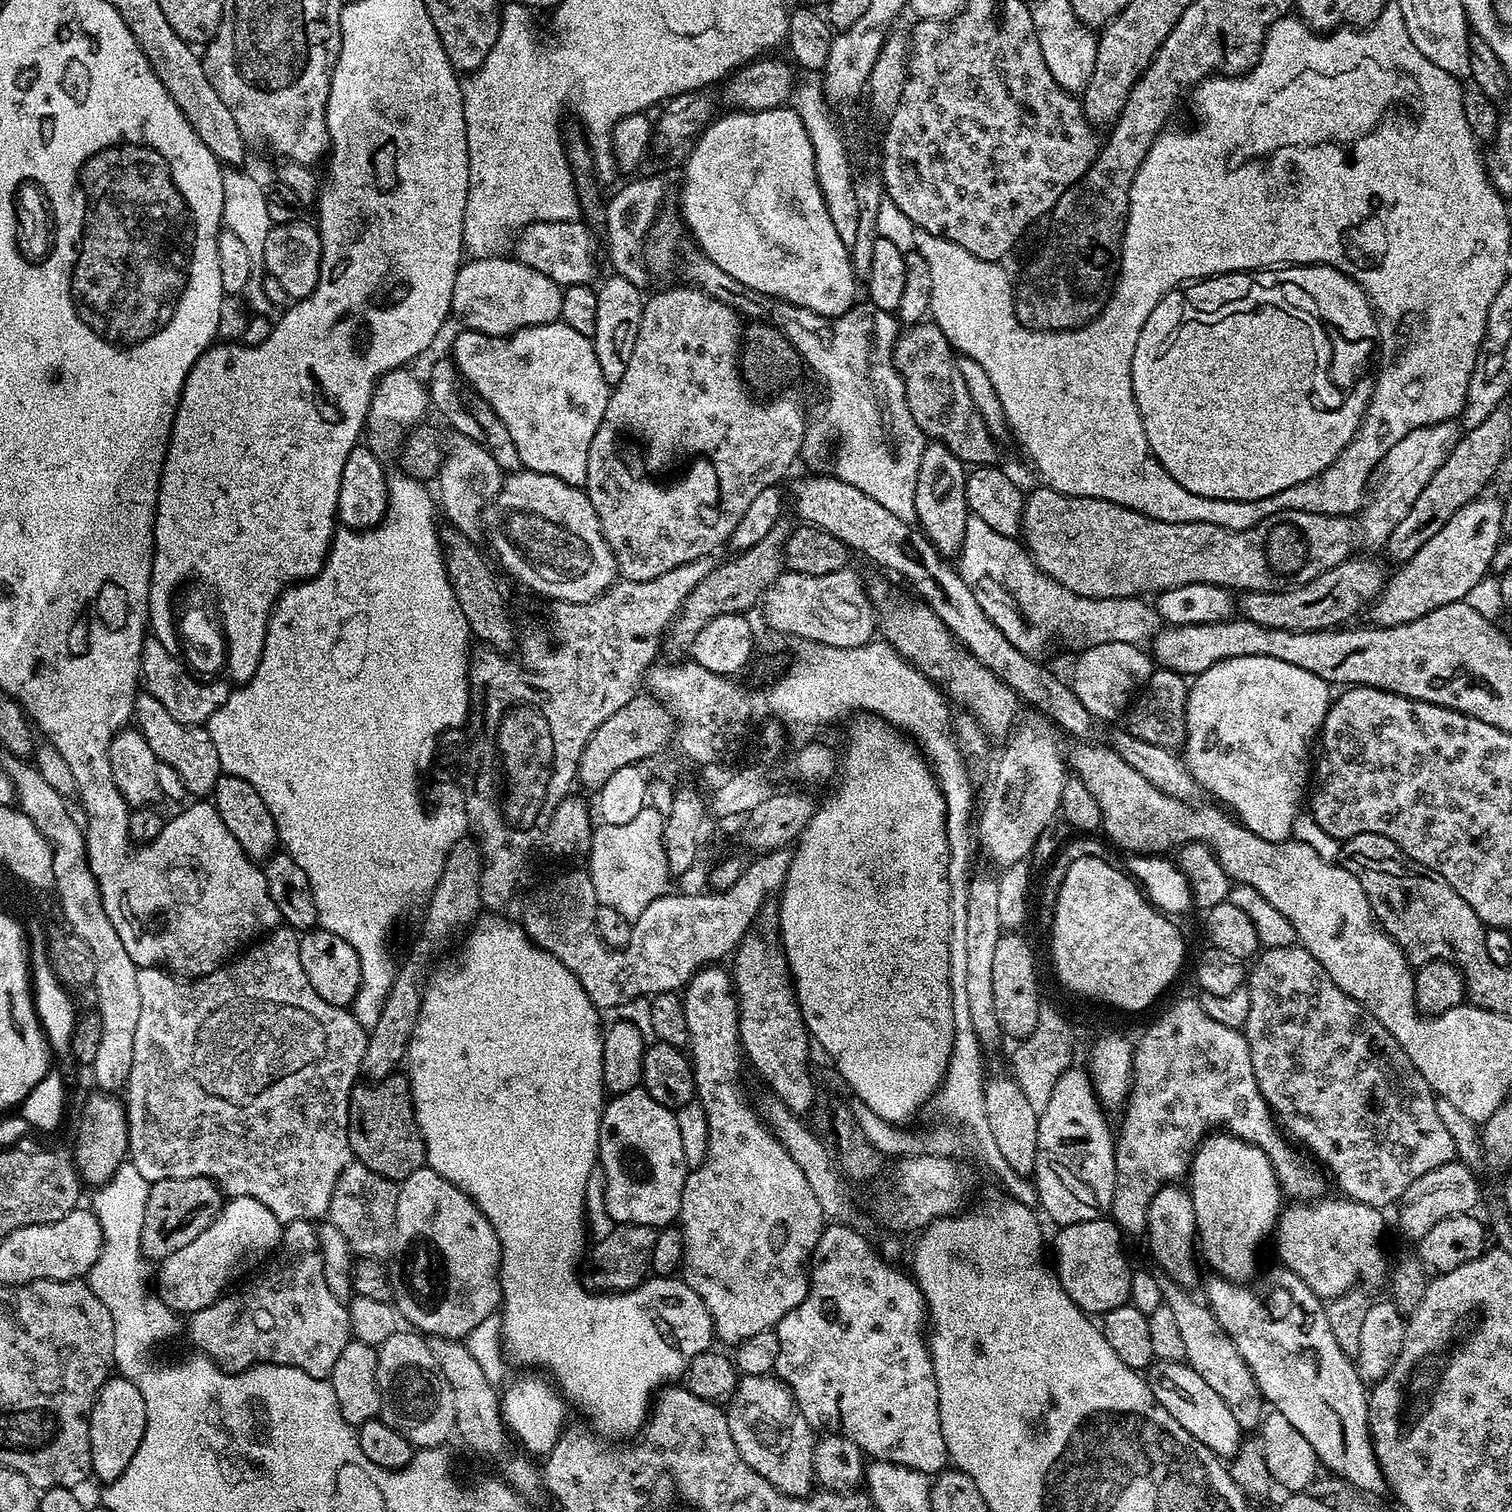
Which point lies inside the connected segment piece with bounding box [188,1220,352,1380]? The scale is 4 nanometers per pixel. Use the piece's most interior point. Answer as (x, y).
(287, 1316)

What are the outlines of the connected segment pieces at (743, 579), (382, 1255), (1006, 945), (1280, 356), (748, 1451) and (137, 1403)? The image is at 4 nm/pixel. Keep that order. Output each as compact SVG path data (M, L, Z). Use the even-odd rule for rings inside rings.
M781 518L774 526L774 530L770 530L770 534L766 534L766 538L758 542L758 546L750 546L750 550L733 555L733 560L722 568L713 567L712 572L706 574L706 578L702 578L698 586L694 586L682 610L668 627L662 641L663 651L665 653L668 651L672 655L669 657L672 658L683 657L691 653L694 638L698 638L698 630L702 630L706 622L714 622L714 618L722 618L722 614L747 613L749 611L747 608L752 608L755 604L757 607L763 601L766 589L780 577L781 572L785 571L784 543L792 533L793 527L793 521Z
M353 1162L346 1166L346 1170L342 1170L334 1186L327 1219L338 1226L338 1230L342 1230L346 1242L350 1242L350 1250L357 1257L387 1261L396 1246L399 1193L400 1185L397 1181L382 1178L382 1174L374 1174L374 1170L370 1170L365 1164Z
M1002 934L998 938L998 947L994 950L994 1014L998 1014L1000 1031L1005 1037L1013 1036L1013 1041L1027 1039L1038 1025L1038 1016L1042 1007L1040 984L1036 981L1036 956L1028 945L1024 934Z
M1297 264L1295 266L1281 266L1279 268L1266 268L1263 270L1257 270L1250 272L1250 278L1252 278L1252 284L1248 288L1248 292L1236 300L1230 300L1230 302L1218 302L1216 304L1216 310L1210 310L1206 312L1206 324L1202 328L1198 328L1198 324L1194 324L1196 328L1192 328L1192 332L1184 326L1178 334L1178 338L1174 340L1172 336L1164 338L1166 332L1170 332L1170 328L1166 330L1160 330L1160 320L1162 316L1158 314L1160 312L1159 306L1154 306L1154 310L1150 314L1150 318L1146 320L1146 326L1142 326L1142 334L1138 336L1138 346L1134 346L1134 354L1132 355L1132 389L1134 390L1134 402L1138 406L1138 414L1142 418L1142 426L1146 430L1146 442L1150 446L1150 450L1156 455L1156 460L1165 470L1170 474L1170 478L1174 478L1174 482L1178 482L1178 486L1182 486L1186 490L1190 490L1190 494L1198 494L1202 498L1214 498L1215 500L1265 500L1271 496L1276 496L1282 490L1290 490L1294 486L1298 486L1302 482L1307 480L1313 480L1316 476L1321 476L1327 468L1331 466L1334 461L1342 454L1342 450L1346 450L1346 446L1352 441L1350 438L1342 438L1346 434L1326 434L1328 432L1328 406L1334 406L1339 400L1344 398L1344 392L1352 392L1354 388L1358 388L1358 381L1361 377L1356 373L1356 368L1364 368L1368 364L1368 359L1373 358L1376 352L1372 347L1372 340L1368 340L1368 336L1362 336L1362 338L1350 338L1348 334L1344 334L1344 330L1330 322L1328 326L1328 286L1312 286L1312 282L1306 282L1306 264ZM1316 368L1333 368L1336 372L1341 372L1341 376L1320 376L1316 380Z
M772 1374L740 1376L732 1399L727 1401L726 1411L730 1438L734 1438L734 1446L750 1470L762 1474L762 1478L784 1496L807 1496L813 1491L817 1437L796 1404L792 1391L782 1381Z
M119 1374L105 1380L98 1390L96 1401L92 1403L88 1425L92 1476L100 1482L122 1478L122 1470L130 1466L130 1458L134 1458L138 1446L142 1446L142 1434L146 1434L146 1402L138 1386Z

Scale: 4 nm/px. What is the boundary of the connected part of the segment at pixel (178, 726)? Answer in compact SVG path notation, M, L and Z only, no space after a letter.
M146 690L137 695L134 720L138 730L146 738L150 750L154 750L156 759L178 770L189 797L208 798L215 793L216 783L222 773L218 762L218 750L214 750L214 742L207 727L183 724L170 718L170 714L166 714L166 706L162 706L162 702L158 702L158 698L154 698Z

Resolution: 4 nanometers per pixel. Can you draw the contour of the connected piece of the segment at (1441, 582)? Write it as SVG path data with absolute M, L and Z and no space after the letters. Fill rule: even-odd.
M1481 494L1472 500L1414 558L1395 569L1396 573L1387 577L1383 592L1371 605L1371 623L1381 628L1393 628L1406 622L1414 622L1430 610L1438 610L1438 606L1446 606L1450 602L1464 600L1480 584L1480 579L1492 567L1492 559L1496 548L1502 541L1502 514L1504 505L1501 497Z

